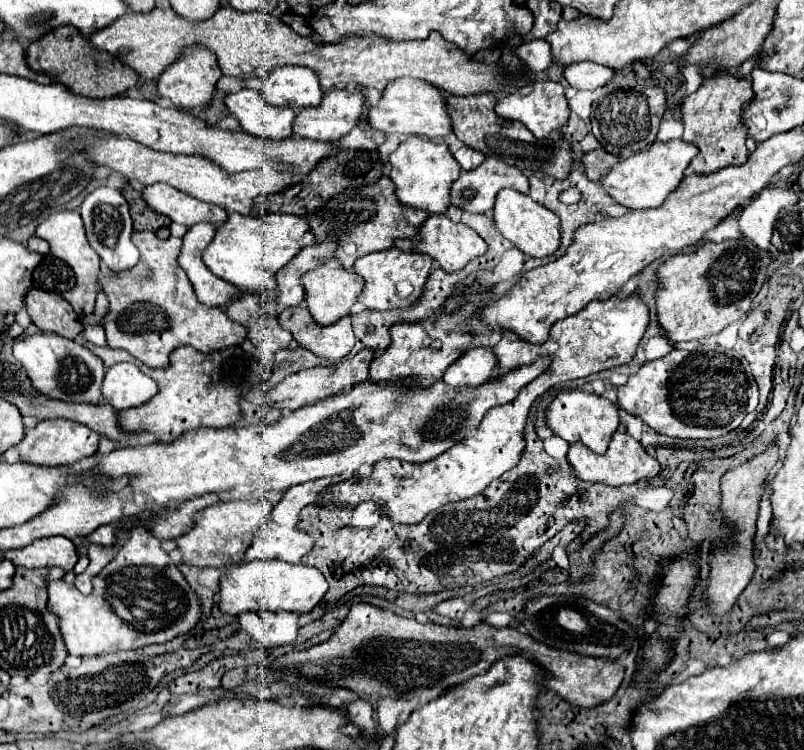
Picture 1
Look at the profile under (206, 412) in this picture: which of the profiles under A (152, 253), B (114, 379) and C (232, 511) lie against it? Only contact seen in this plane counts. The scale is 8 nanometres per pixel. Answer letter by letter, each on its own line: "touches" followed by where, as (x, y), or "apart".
A: touches (169, 354)
B: touches (147, 375)
C: apart

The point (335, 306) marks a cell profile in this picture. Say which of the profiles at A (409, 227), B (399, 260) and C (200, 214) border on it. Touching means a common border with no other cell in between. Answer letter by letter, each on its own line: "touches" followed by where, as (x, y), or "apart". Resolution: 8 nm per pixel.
A: touches (342, 263)
B: touches (363, 281)
C: apart

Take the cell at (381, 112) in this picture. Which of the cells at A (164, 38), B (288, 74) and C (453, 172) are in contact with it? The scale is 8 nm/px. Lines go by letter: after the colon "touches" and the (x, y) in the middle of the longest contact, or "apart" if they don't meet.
A: touches (419, 79)
B: apart
C: touches (423, 136)

